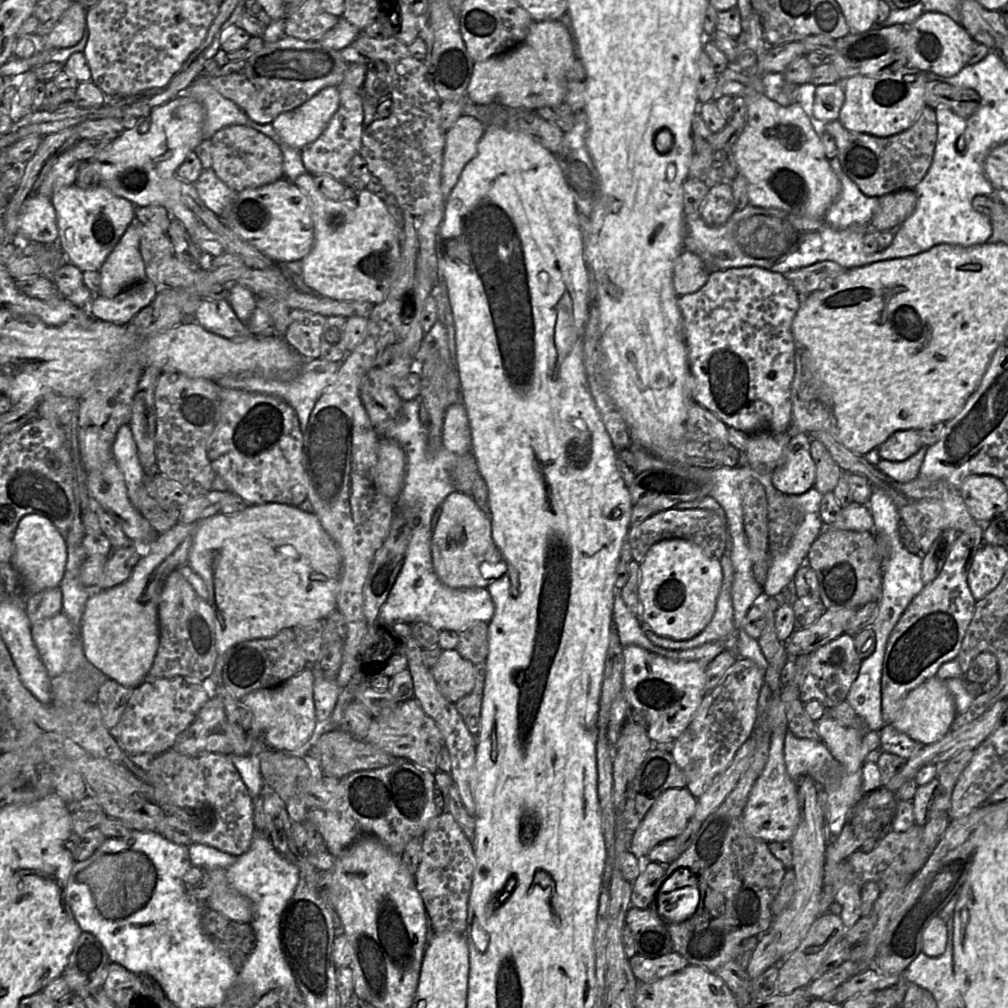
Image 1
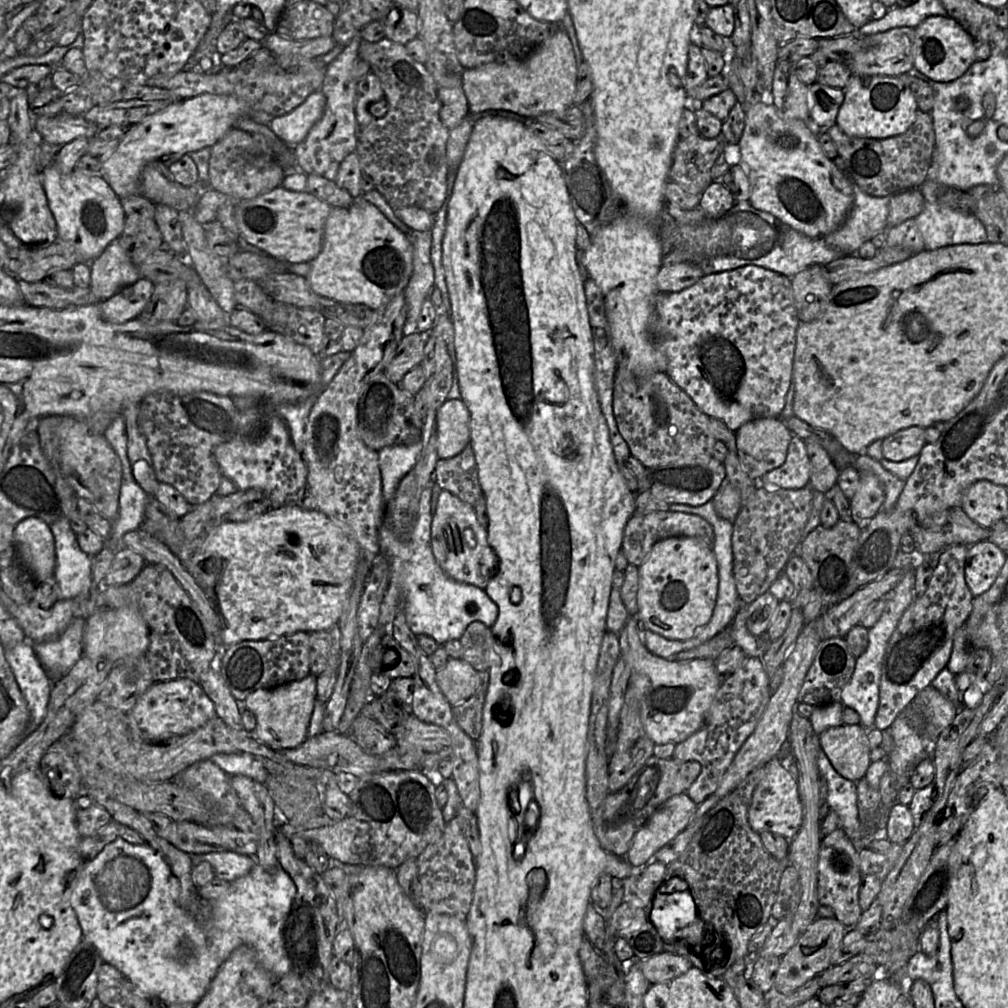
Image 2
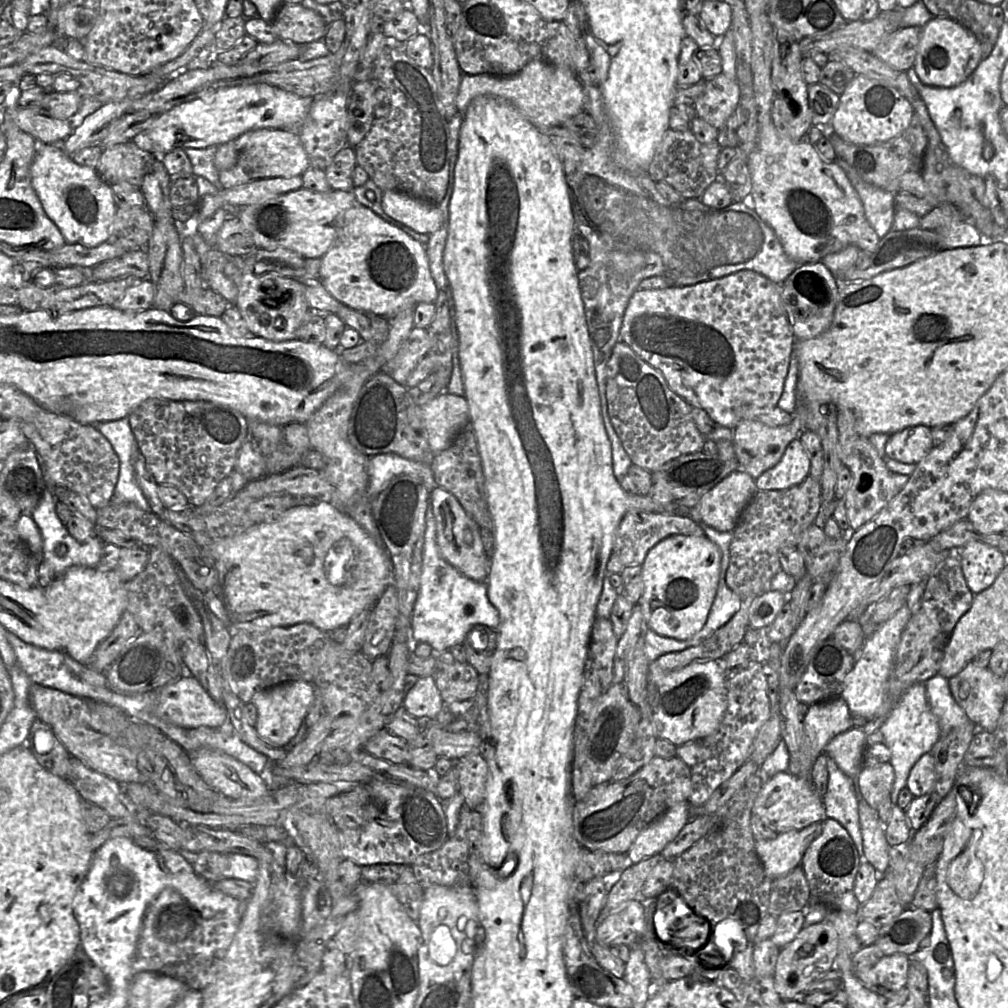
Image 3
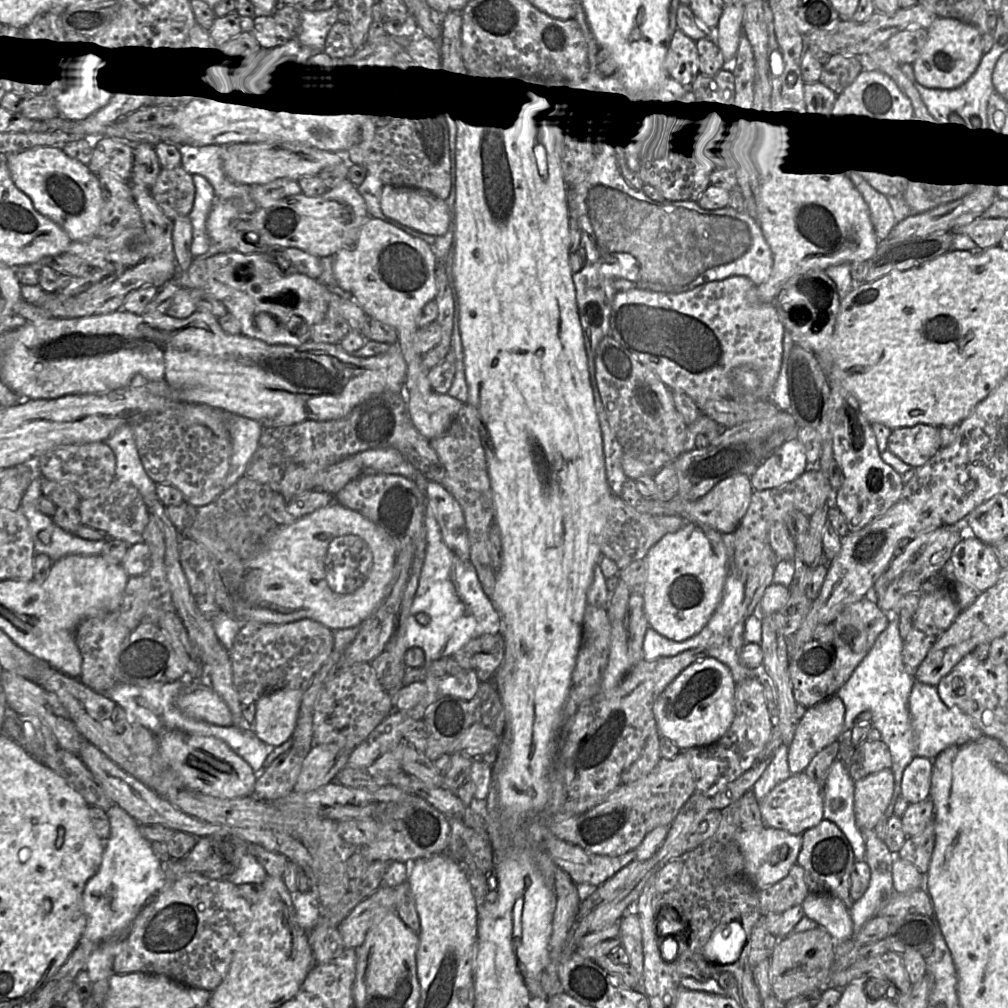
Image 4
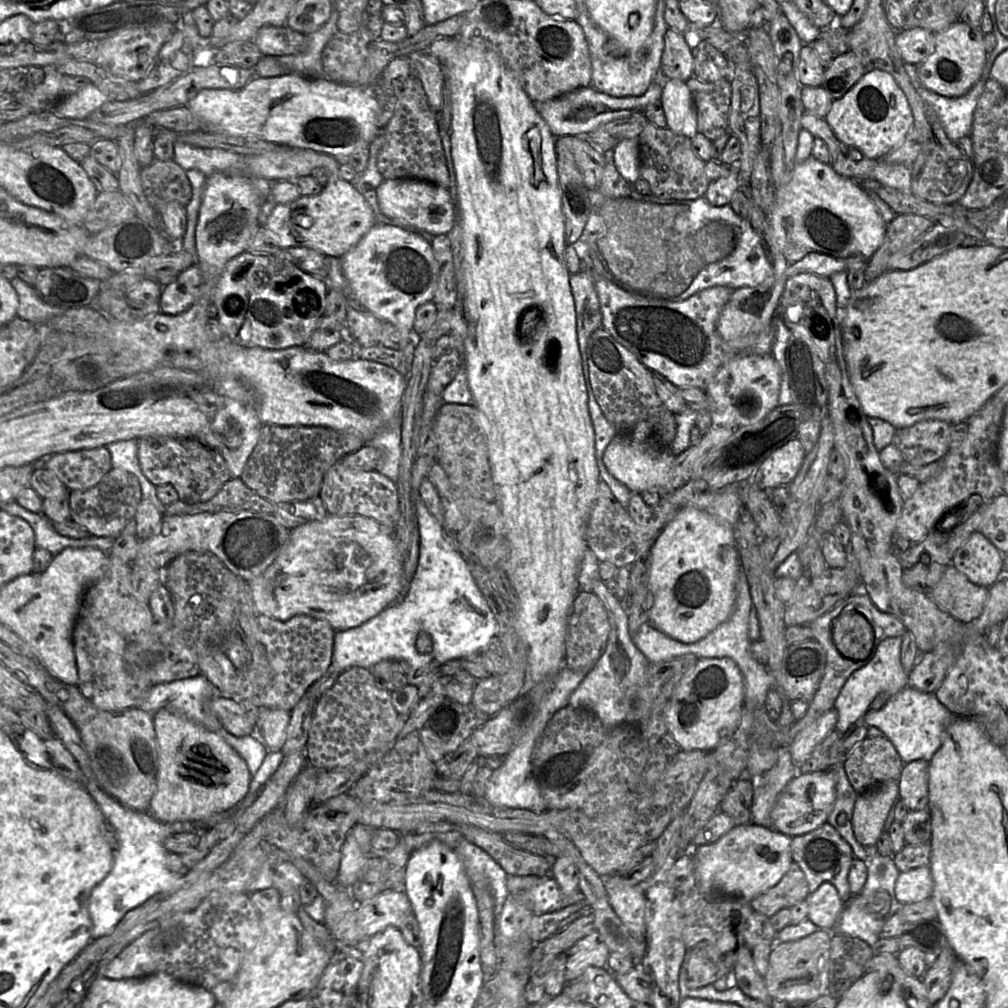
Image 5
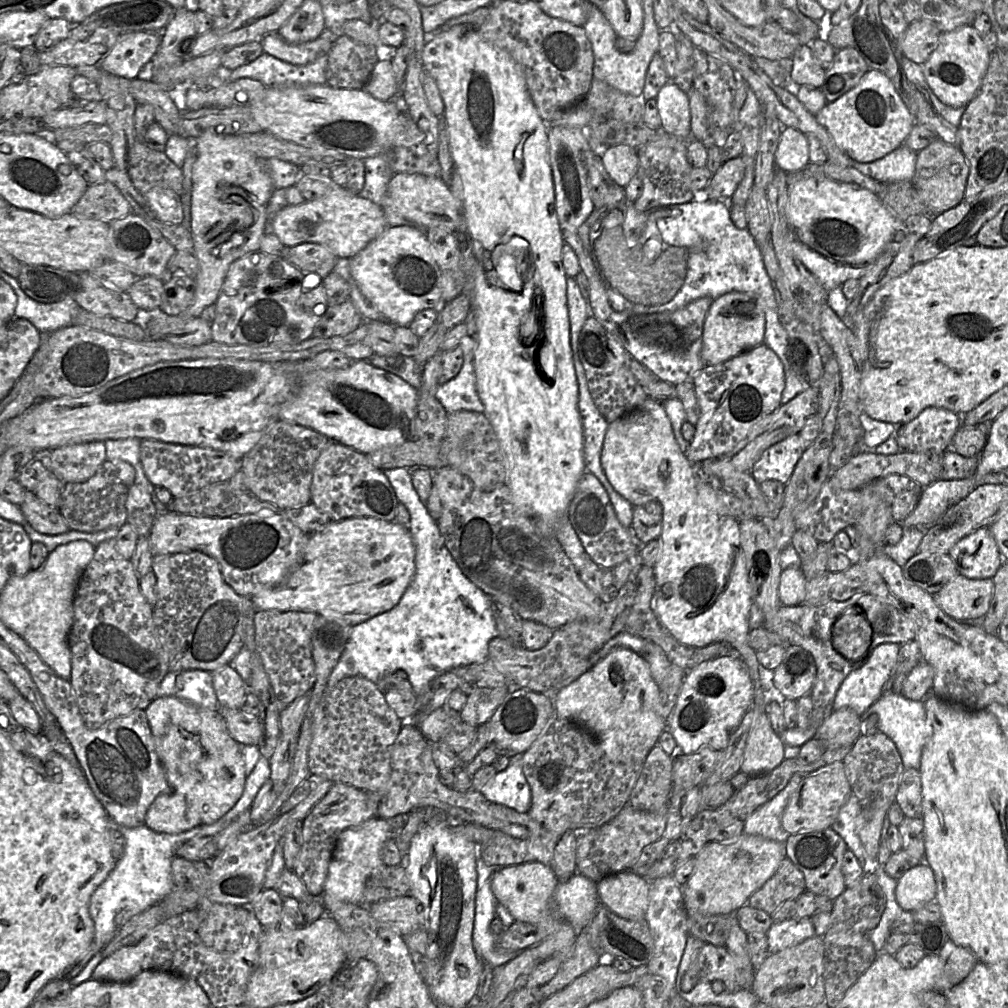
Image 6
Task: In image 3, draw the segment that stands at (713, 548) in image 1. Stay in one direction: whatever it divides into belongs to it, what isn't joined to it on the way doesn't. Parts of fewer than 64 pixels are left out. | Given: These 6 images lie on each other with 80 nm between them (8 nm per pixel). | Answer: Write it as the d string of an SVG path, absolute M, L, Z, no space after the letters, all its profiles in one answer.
M630 510L623 516L615 531L612 552L619 557L624 566L642 565L648 551L671 535L702 536L705 532L701 525L689 516Z

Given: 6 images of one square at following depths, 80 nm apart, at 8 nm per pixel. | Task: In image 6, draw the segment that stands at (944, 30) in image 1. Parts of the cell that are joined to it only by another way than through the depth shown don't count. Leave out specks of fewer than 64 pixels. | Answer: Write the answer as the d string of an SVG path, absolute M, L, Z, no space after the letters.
M973 25L942 32L938 44L922 65L925 79L937 98L951 107L966 106L978 92L989 66L991 52Z

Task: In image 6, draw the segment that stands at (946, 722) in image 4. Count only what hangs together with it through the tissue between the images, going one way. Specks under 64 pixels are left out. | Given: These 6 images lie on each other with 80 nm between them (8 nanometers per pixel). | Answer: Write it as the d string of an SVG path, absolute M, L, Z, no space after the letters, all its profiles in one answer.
M884 692L863 714L877 715L877 729L896 745L904 769L919 769L922 750L932 735L923 700L910 700L901 693Z

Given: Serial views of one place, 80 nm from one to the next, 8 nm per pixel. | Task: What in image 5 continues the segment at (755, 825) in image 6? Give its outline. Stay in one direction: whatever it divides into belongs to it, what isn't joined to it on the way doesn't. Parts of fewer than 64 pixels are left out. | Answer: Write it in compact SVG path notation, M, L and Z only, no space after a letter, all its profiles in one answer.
M788 747L778 748L777 763L765 774L751 779L753 784L753 803L751 824L772 827L771 810L778 794L798 774Z

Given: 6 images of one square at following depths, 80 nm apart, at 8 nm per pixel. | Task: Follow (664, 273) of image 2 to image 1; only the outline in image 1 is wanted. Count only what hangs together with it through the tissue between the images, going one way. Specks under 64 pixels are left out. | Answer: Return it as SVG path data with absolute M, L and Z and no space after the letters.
M684 250L674 265L674 290L678 296L694 293L705 285L709 275L710 271L699 256Z

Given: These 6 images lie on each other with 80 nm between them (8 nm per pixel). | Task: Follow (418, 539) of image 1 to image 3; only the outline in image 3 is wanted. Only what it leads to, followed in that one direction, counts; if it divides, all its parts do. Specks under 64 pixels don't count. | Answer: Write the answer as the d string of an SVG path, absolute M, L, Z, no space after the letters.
M429 500L422 553L420 587L415 601L412 620L412 643L426 642L438 653L462 644L469 630L476 624L497 629L500 623L498 610L488 599L486 582L466 577L441 555L436 534L436 521Z

